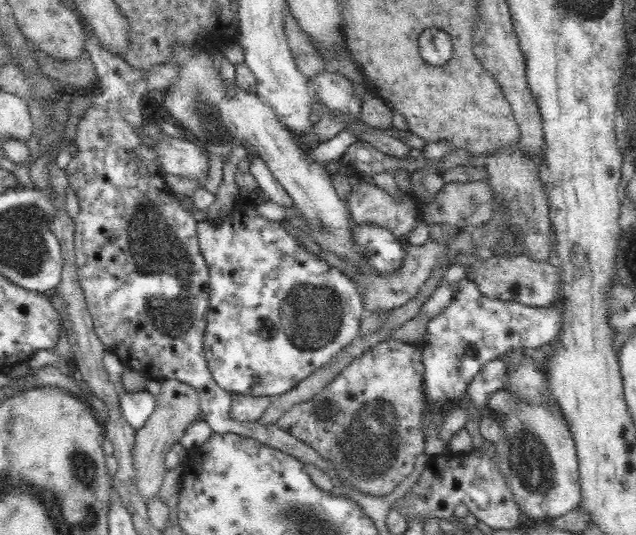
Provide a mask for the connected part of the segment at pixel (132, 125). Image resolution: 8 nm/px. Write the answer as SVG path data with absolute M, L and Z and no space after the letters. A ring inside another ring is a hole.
M83 21L84 33L86 34L86 43L84 43L84 50L87 50L90 54L90 59L92 60L97 74L97 86L100 87L100 93L97 96L92 96L92 103L89 104L89 108L85 111L84 115L81 117L78 126L75 132L72 132L72 138L76 144L76 153L72 157L69 164L66 166L66 173L68 176L68 183L75 190L76 195L78 196L78 204L80 206L80 212L77 216L74 217L75 231L74 231L74 256L75 262L77 265L78 271L78 280L81 284L82 292L85 295L85 300L87 303L87 310L93 319L93 326L95 333L99 337L99 340L104 344L104 348L117 354L119 358L121 367L134 368L136 371L144 374L147 378L151 377L152 379L157 380L177 380L190 384L198 393L200 400L200 410L204 416L205 421L208 422L208 425L212 428L213 433L235 433L241 434L243 436L250 436L254 438L257 442L261 444L269 445L275 449L279 449L284 453L293 455L299 461L304 463L311 463L316 465L322 471L336 474L337 478L343 485L347 485L352 489L355 489L358 492L361 492L360 488L356 488L350 482L344 480L338 476L338 472L334 469L334 466L331 462L328 462L325 458L318 454L318 452L308 444L305 444L303 441L295 438L292 434L289 434L287 430L279 428L277 424L261 424L258 421L235 421L229 413L229 408L231 408L231 393L227 390L223 390L218 384L217 381L213 378L212 372L208 368L208 361L205 359L205 345L204 345L204 336L206 331L206 324L208 321L208 304L210 298L210 277L208 271L208 265L205 263L205 258L201 255L201 247L199 247L198 235L197 235L197 226L198 222L194 220L192 212L187 212L187 210L181 205L179 199L175 197L175 193L169 188L165 182L165 172L161 168L161 163L159 163L159 157L157 153L153 151L153 148L150 144L145 145L141 143L141 132L143 132L143 114L142 111L142 98L153 90L159 89L159 91L164 91L171 86L175 80L178 78L180 73L180 64L176 62L168 61L163 64L155 64L151 66L149 70L139 70L138 68L133 68L130 64L127 64L127 61L115 53L111 53L101 45L101 41L97 39L97 36L93 35L91 32L91 27Z

